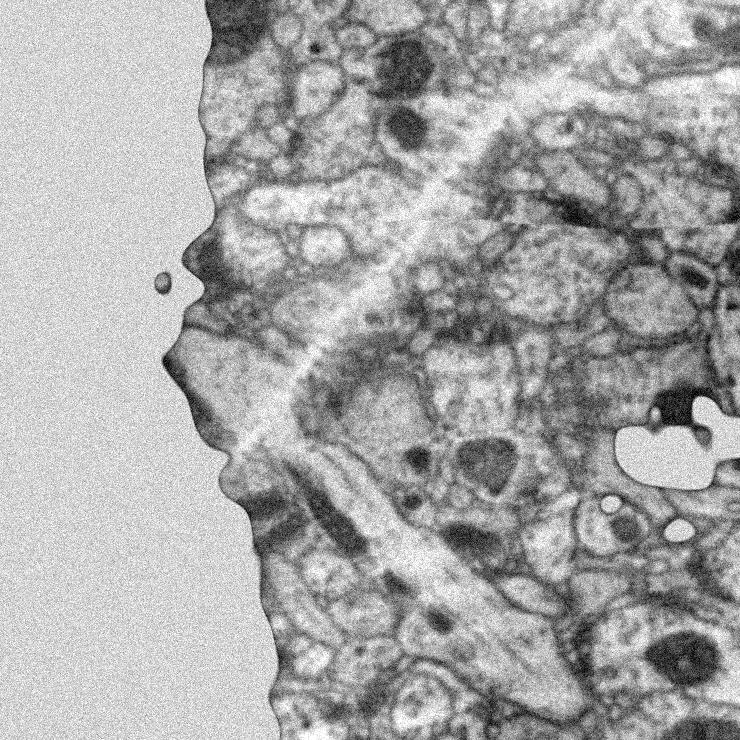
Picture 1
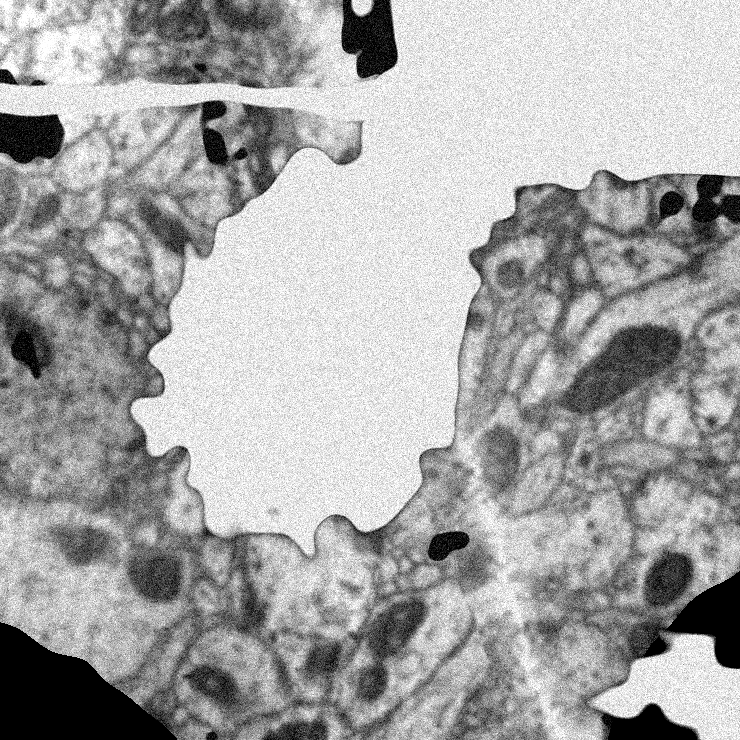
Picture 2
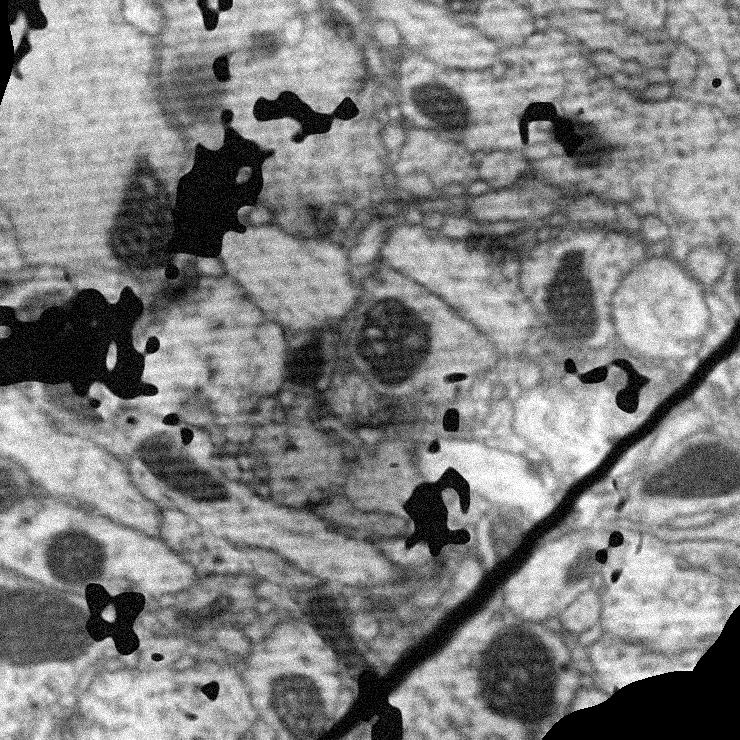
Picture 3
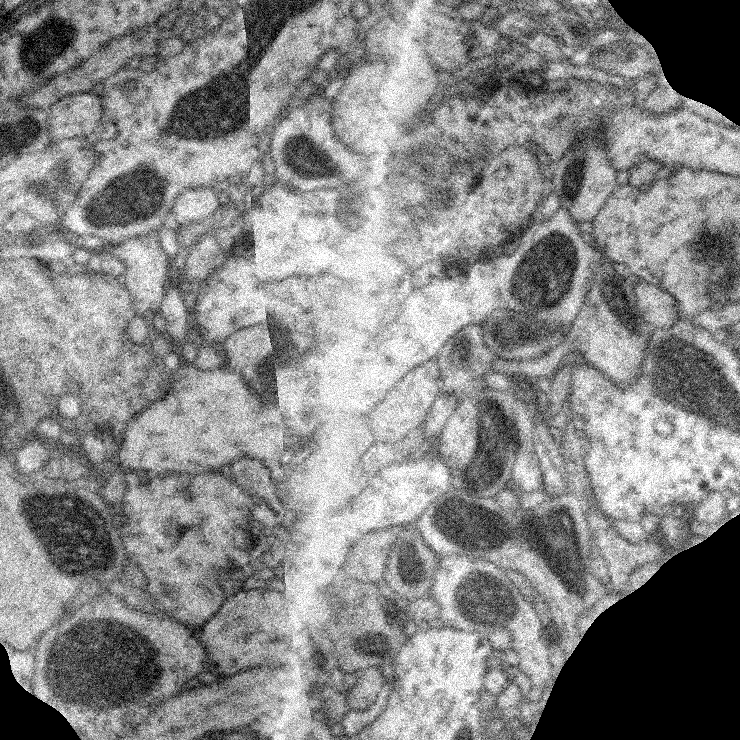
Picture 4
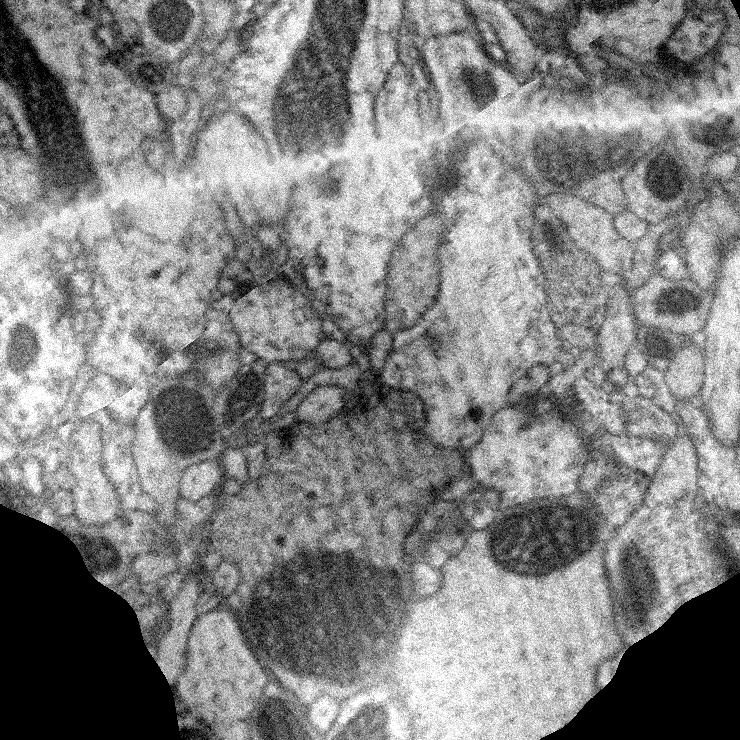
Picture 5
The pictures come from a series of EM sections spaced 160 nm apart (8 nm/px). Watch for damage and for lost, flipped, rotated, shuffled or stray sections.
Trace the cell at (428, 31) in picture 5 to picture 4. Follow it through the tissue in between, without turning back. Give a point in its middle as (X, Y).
(584, 177)

